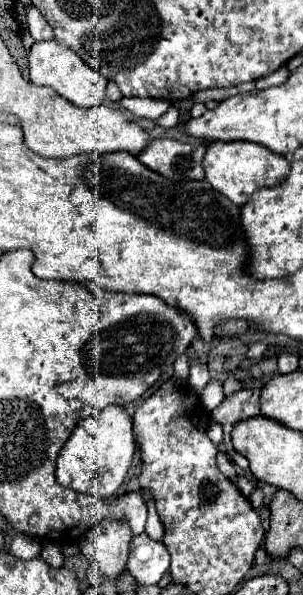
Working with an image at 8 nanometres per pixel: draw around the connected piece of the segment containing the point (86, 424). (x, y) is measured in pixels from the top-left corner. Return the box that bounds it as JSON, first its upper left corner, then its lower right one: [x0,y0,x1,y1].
[56,406,136,498]

